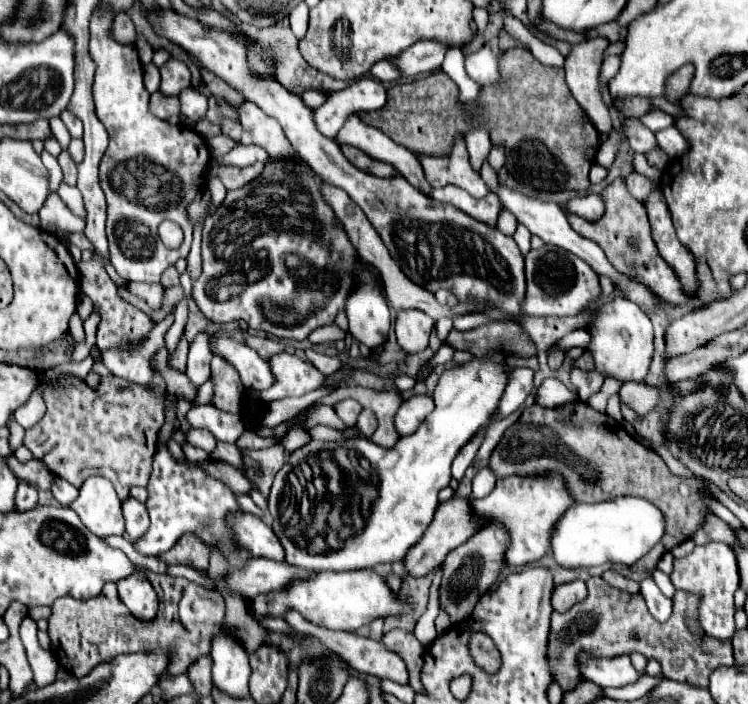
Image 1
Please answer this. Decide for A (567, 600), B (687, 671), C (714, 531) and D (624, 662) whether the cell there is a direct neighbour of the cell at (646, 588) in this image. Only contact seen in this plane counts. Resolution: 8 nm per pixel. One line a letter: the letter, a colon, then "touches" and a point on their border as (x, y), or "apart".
A: apart
B: touches (651, 614)
C: apart
D: apart

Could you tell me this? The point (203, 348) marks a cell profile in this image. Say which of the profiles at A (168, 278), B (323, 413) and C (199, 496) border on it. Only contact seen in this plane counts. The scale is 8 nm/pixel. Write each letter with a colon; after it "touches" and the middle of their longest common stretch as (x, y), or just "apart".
A: apart
B: apart
C: apart

